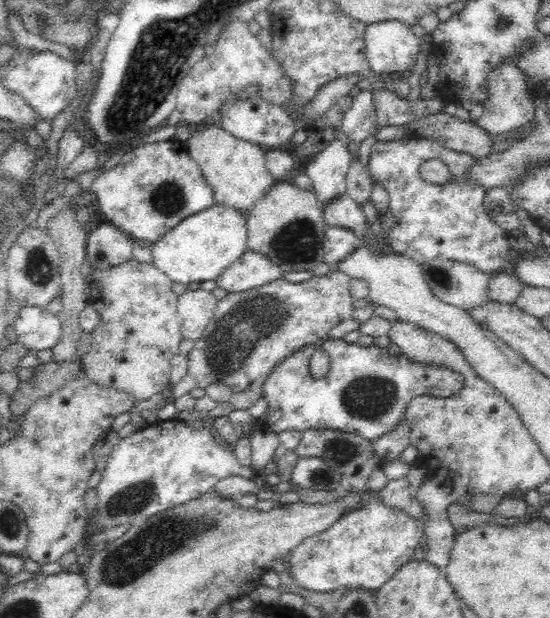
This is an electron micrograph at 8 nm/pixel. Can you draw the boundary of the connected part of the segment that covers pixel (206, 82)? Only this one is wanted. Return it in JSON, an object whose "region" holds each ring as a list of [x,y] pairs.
{"region":[[[233,18],[224,25],[220,37],[213,43],[215,51],[205,56],[192,67],[180,81],[176,95],[176,110],[181,112],[181,121],[191,129],[210,121],[220,105],[235,92],[245,91],[251,84],[259,85],[259,95],[267,102],[283,106],[292,98],[292,83],[282,75],[280,63],[266,51],[241,18]]]}

